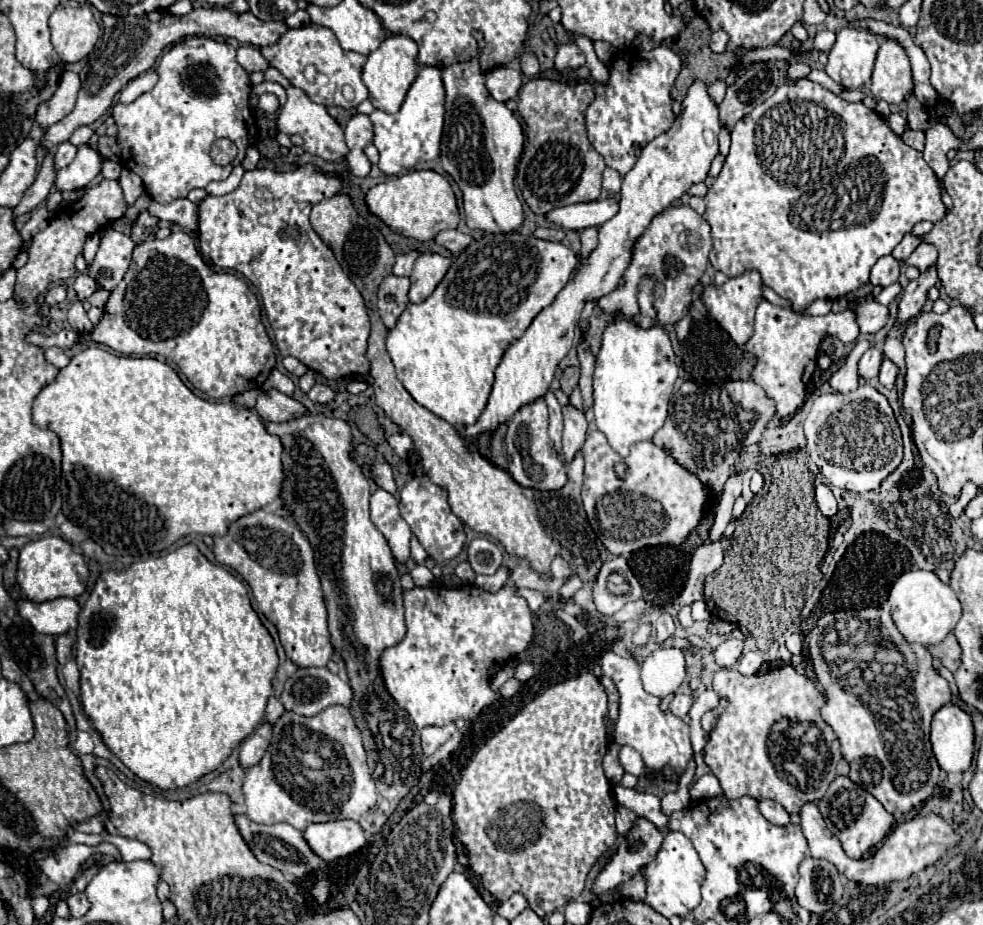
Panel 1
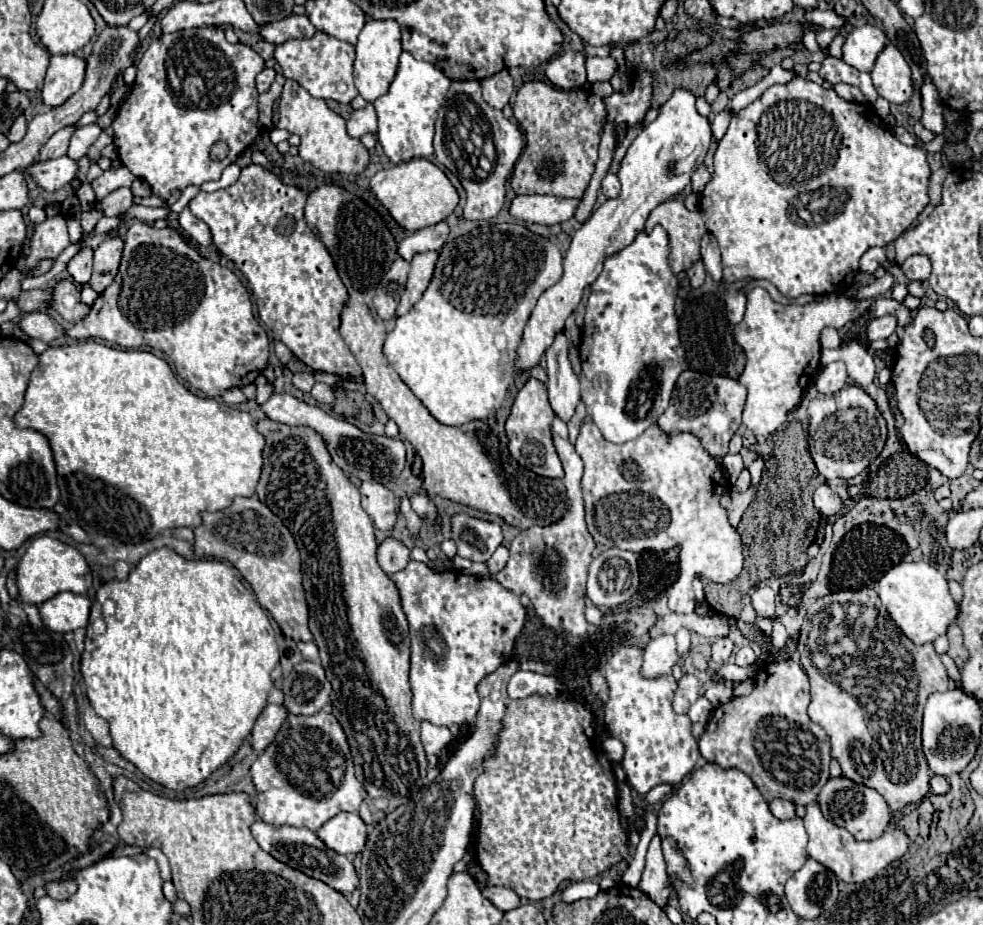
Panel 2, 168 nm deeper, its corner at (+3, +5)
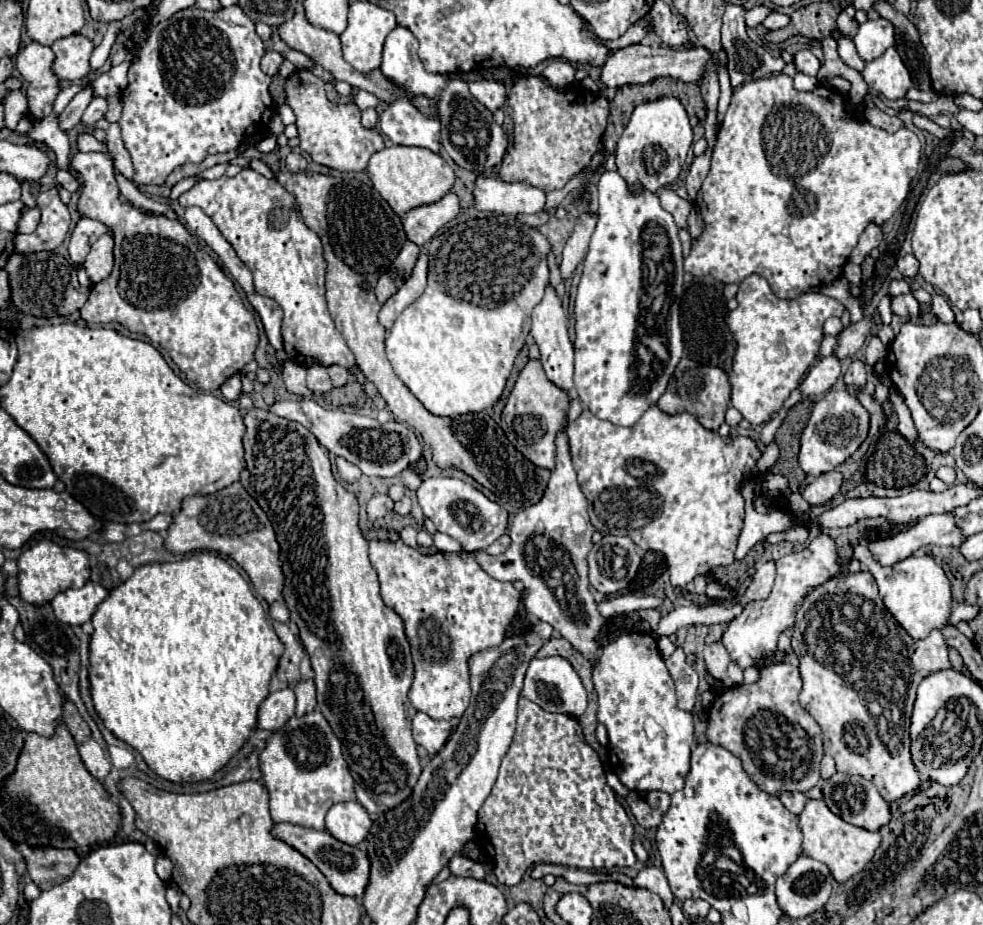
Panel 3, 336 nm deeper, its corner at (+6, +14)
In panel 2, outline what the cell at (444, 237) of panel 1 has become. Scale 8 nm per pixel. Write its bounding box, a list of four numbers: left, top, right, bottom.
[398,221,450,261]

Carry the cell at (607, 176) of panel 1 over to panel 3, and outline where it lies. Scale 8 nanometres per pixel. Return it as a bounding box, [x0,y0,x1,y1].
[575,172,683,426]

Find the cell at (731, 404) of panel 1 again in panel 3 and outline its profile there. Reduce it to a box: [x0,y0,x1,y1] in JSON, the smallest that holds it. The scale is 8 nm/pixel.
[657,358,731,430]

